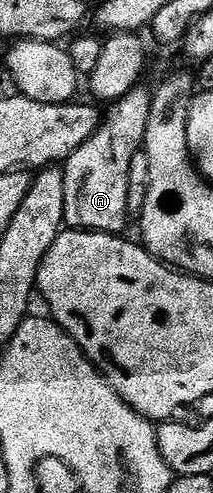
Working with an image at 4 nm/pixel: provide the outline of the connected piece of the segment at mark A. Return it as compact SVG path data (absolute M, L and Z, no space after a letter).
M135 86L128 95L111 104L101 127L64 162L65 224L90 233L125 234L128 218L128 175L135 155L145 146L153 92Z

